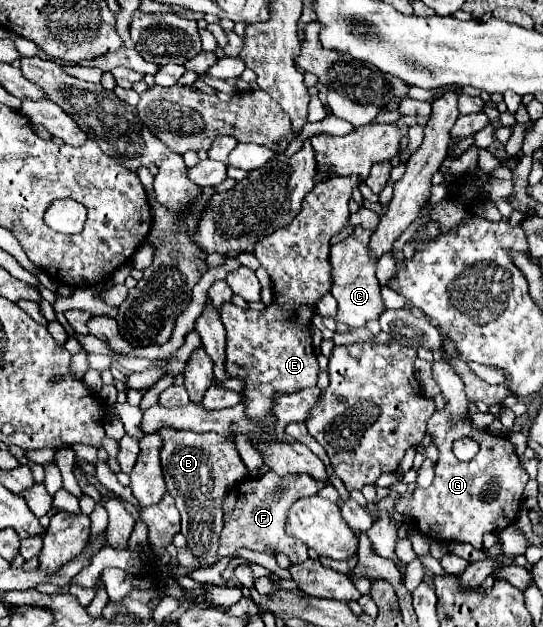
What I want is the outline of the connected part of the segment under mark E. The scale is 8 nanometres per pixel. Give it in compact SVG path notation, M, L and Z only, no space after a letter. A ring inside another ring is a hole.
M331 177L317 183L303 199L303 209L291 225L259 239L253 255L259 259L261 267L267 269L273 281L275 299L269 307L263 311L246 310L227 302L219 311L227 331L225 369L229 377L239 377L245 383L241 391L245 415L261 427L275 429L273 405L277 395L295 393L317 383L319 365L311 341L311 323L315 303L331 289L329 239L345 227L351 215L347 203L351 199L351 189L357 183L357 177ZM309 277L319 277L321 283L305 285L303 281L309 281Z

